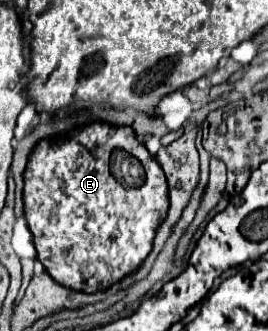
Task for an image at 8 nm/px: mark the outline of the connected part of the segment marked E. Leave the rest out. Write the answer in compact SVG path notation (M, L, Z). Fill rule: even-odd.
M91 123L71 135L65 135L63 139L45 139L35 147L23 179L25 219L29 231L33 233L39 261L59 285L81 293L105 291L113 283L121 281L125 275L135 273L151 253L155 229L165 221L165 215L169 211L169 191L165 173L155 161L155 157L137 139L131 127ZM115 149L131 149L131 155L141 161L147 173L147 181L141 187L125 189L109 173L109 157Z

